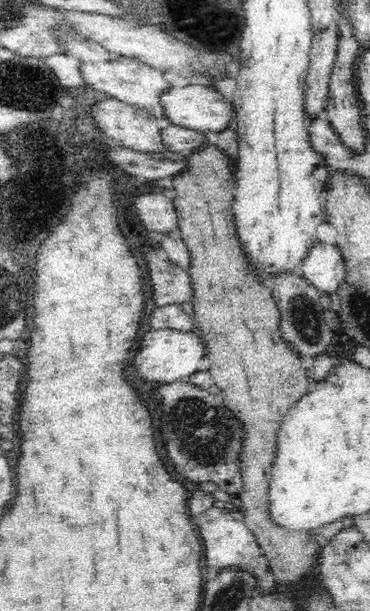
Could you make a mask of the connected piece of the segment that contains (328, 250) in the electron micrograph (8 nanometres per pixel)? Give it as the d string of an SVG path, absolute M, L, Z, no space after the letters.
M315 239L302 260L299 270L317 287L321 295L331 295L344 280L345 267L345 256L339 244L323 243Z

